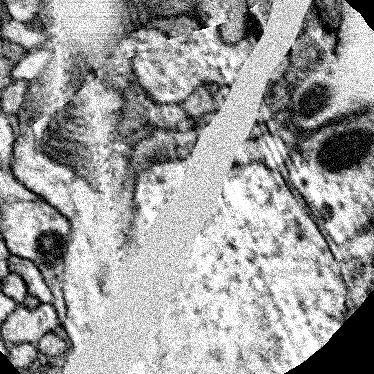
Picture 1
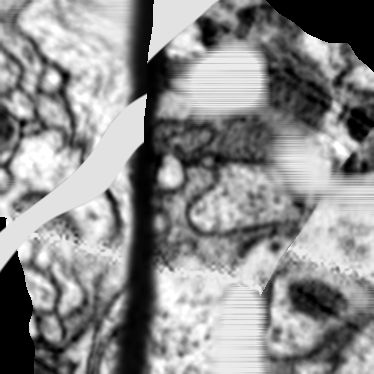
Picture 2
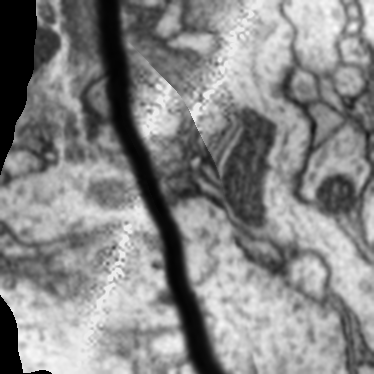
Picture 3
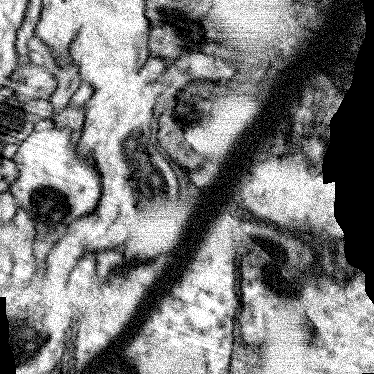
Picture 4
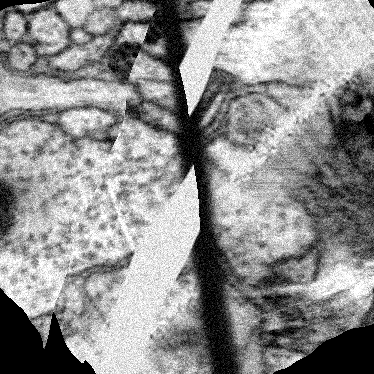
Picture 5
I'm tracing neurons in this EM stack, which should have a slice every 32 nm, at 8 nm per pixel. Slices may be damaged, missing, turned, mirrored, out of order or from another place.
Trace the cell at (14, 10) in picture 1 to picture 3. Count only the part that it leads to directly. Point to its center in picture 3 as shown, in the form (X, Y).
(151, 1)

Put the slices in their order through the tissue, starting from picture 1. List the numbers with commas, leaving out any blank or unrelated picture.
1, 3, 5, 4, 2

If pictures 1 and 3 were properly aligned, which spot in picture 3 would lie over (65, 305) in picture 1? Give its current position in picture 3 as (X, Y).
(364, 253)

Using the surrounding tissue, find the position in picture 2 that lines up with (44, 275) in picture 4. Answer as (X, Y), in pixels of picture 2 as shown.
(89, 300)

